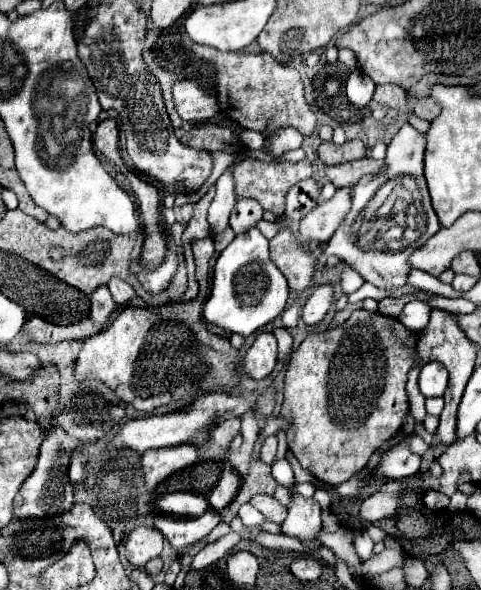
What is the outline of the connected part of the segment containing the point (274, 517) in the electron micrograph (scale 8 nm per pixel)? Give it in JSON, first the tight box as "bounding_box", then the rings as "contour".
{"bounding_box":[251,494,287,524],"contour":[[[255,494],[255,496],[251,498],[251,504],[253,504],[267,520],[271,520],[271,522],[275,522],[275,524],[281,524],[281,522],[285,520],[285,516],[287,516],[287,508],[281,506],[275,498],[271,498],[271,496],[267,496],[267,494]]]}

